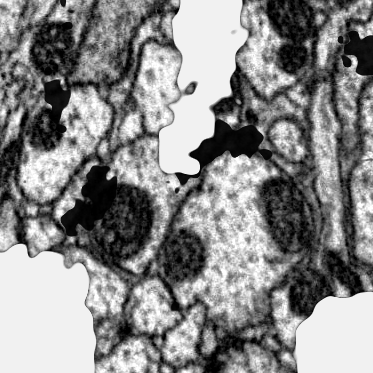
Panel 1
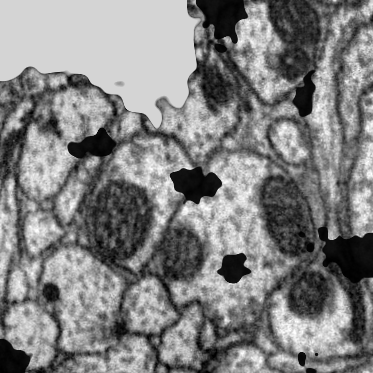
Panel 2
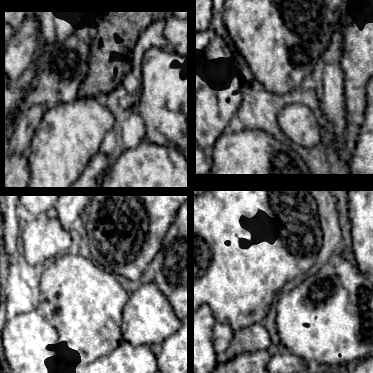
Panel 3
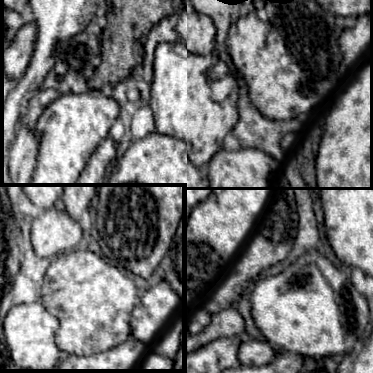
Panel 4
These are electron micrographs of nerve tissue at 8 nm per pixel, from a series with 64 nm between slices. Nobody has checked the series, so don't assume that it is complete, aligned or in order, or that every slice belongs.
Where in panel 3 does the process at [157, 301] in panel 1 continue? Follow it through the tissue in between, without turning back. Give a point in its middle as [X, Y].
[148, 319]

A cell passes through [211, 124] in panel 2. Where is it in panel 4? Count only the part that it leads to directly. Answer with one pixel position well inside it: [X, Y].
[184, 97]

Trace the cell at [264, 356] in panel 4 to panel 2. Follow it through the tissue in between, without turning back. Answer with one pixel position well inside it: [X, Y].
[290, 365]

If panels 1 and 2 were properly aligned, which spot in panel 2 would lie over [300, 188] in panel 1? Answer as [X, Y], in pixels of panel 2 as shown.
[300, 190]

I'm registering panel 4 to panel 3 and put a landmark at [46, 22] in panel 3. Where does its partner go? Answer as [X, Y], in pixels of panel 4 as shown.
[53, 13]

